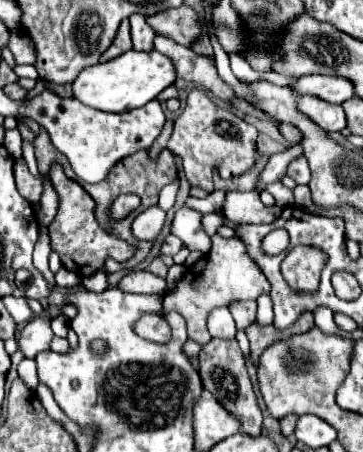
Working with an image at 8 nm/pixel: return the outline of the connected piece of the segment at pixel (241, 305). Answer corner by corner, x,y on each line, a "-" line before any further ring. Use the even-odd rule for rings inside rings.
236,300
234,304
228,306
234,320
236,320
236,326
238,330
244,330
250,322
256,320
256,302
254,300

